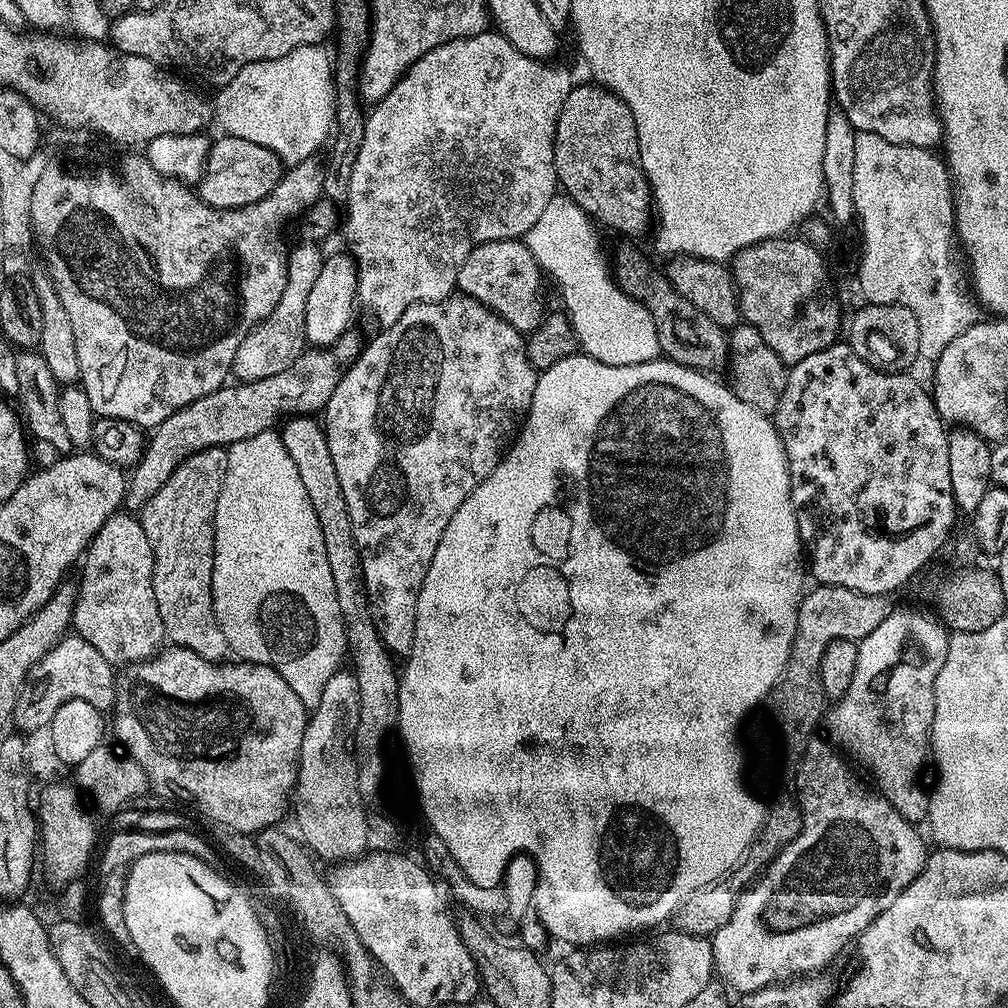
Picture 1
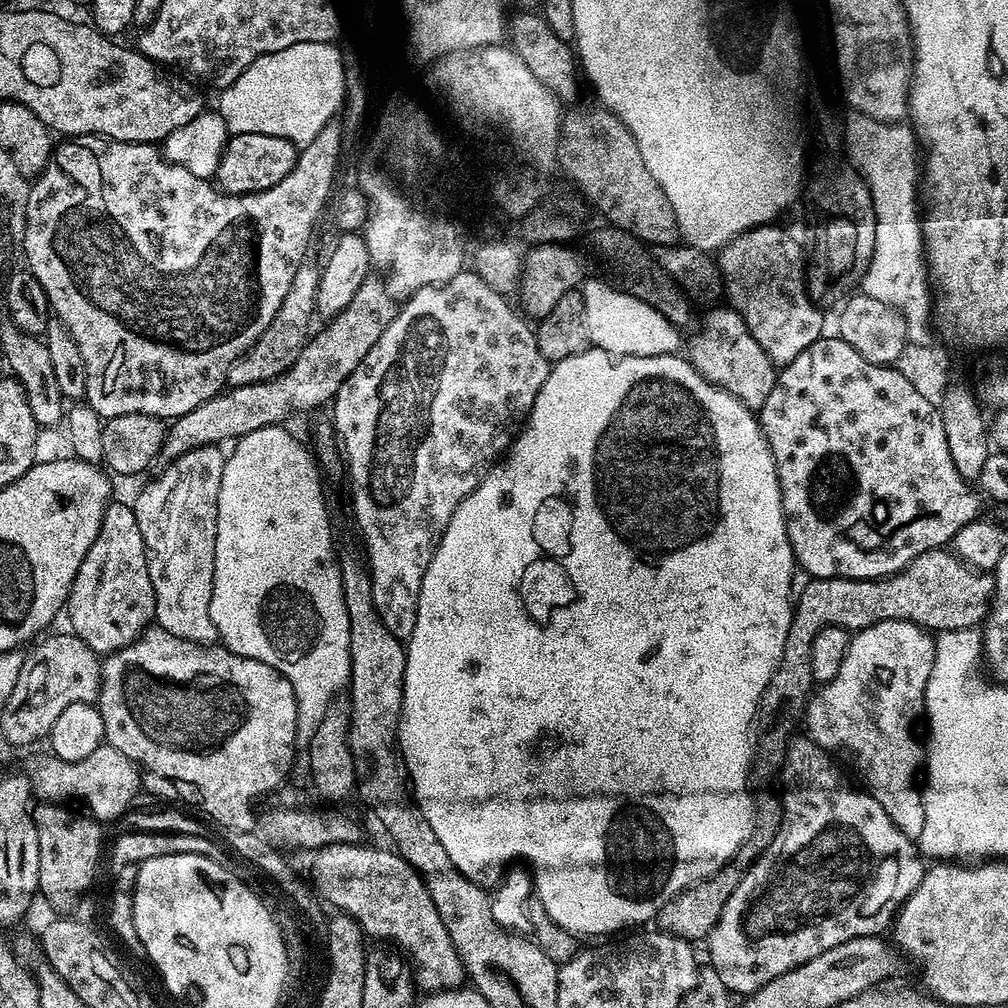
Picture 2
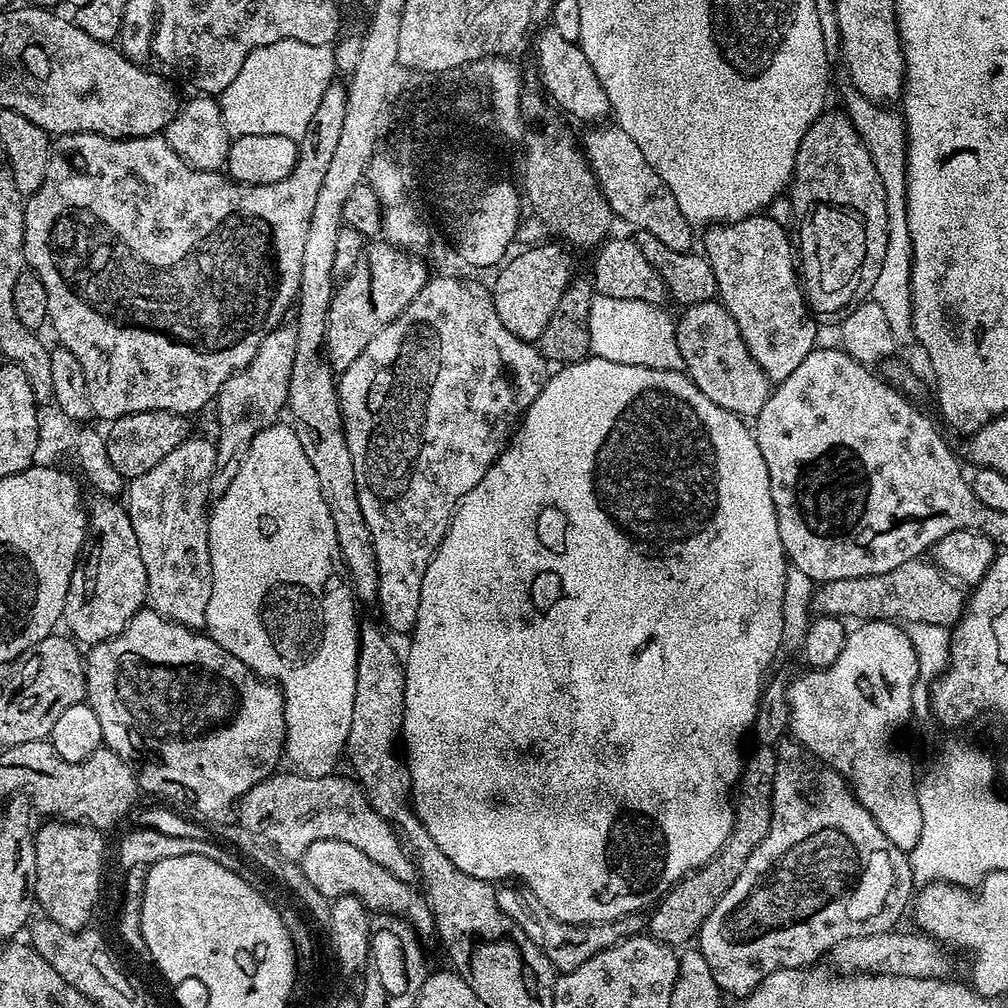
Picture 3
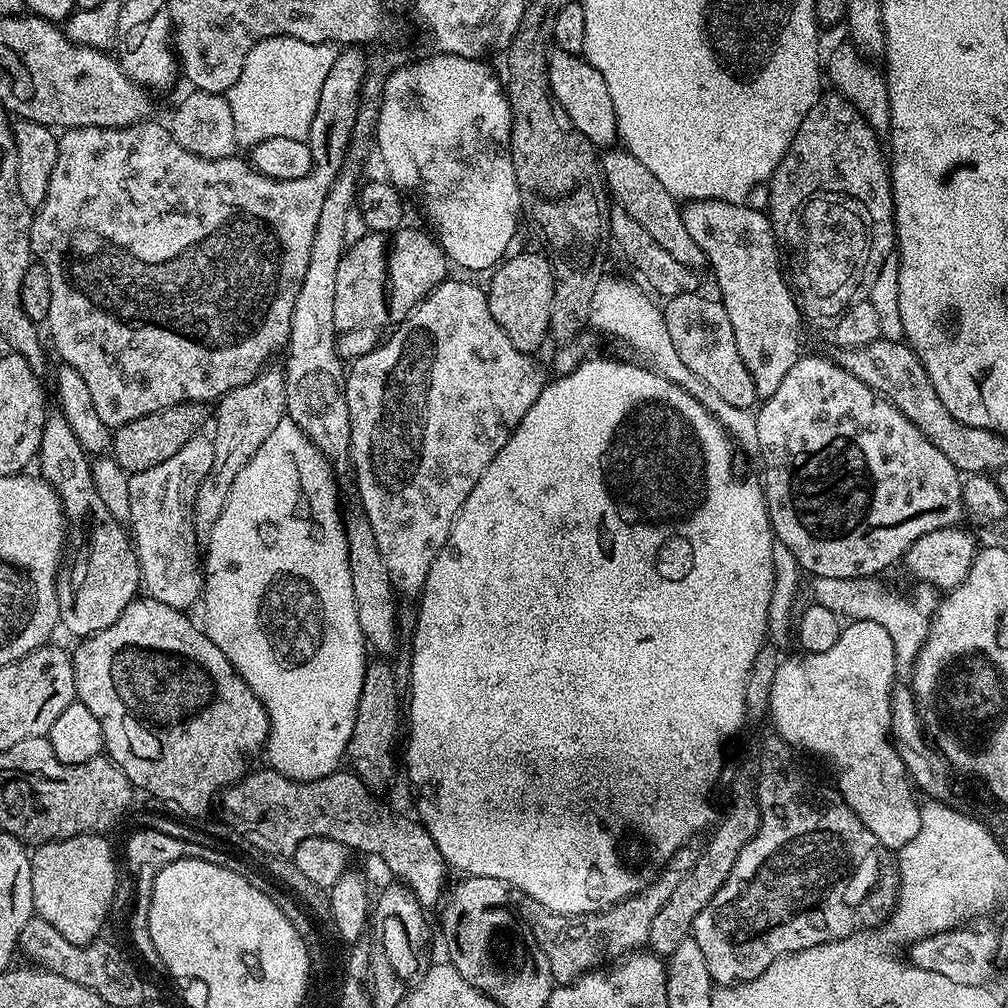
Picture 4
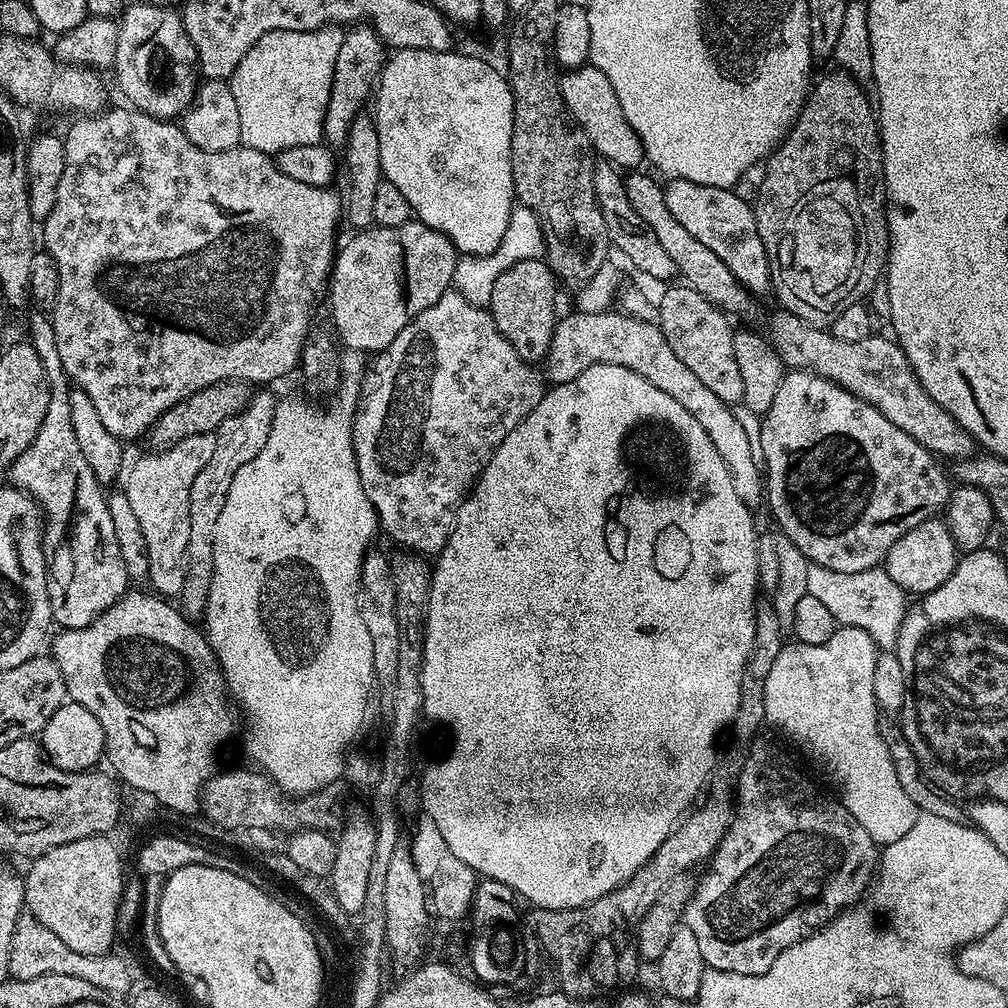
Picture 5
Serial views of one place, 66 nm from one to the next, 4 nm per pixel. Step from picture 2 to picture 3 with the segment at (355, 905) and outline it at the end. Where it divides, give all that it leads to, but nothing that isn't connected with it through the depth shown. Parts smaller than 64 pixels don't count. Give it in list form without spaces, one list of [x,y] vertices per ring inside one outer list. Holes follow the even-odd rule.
[[[337,840],[310,842],[310,846],[306,846],[306,854],[302,854],[298,863],[311,885],[329,901],[337,900],[340,896],[357,896],[365,908],[373,913],[399,916],[407,920],[421,937],[427,938],[428,935],[430,937],[433,935],[432,911],[428,909],[423,895],[417,889],[415,892],[409,881],[399,880],[394,874],[390,874],[390,870],[366,858],[366,854],[350,846],[350,842]]]

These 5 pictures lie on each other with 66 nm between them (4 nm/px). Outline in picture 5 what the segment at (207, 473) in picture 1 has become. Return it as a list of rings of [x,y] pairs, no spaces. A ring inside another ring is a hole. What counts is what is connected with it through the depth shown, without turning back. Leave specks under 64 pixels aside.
[[[211,432],[193,434],[190,438],[174,442],[169,448],[149,451],[149,456],[142,457],[132,469],[127,469],[126,491],[130,506],[146,537],[147,579],[152,580],[151,587],[161,597],[175,597],[184,585],[184,567],[190,542],[190,486],[194,486],[194,478],[202,471],[202,466],[210,462],[215,441]]]

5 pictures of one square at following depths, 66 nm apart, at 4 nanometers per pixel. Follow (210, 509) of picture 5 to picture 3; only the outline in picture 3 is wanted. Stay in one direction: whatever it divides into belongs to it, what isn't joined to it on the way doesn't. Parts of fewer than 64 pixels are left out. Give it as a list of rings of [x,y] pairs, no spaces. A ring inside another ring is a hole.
[[[295,323],[280,324],[262,340],[262,346],[258,346],[258,354],[254,354],[252,361],[221,386],[214,401],[214,408],[220,411],[220,437],[214,440],[216,465],[208,483],[209,493],[213,497],[219,498],[226,486],[230,486],[250,450],[250,442],[254,442],[257,434],[279,417],[276,416],[279,412],[285,411],[290,390],[290,370],[294,370],[294,350],[298,350]]]

